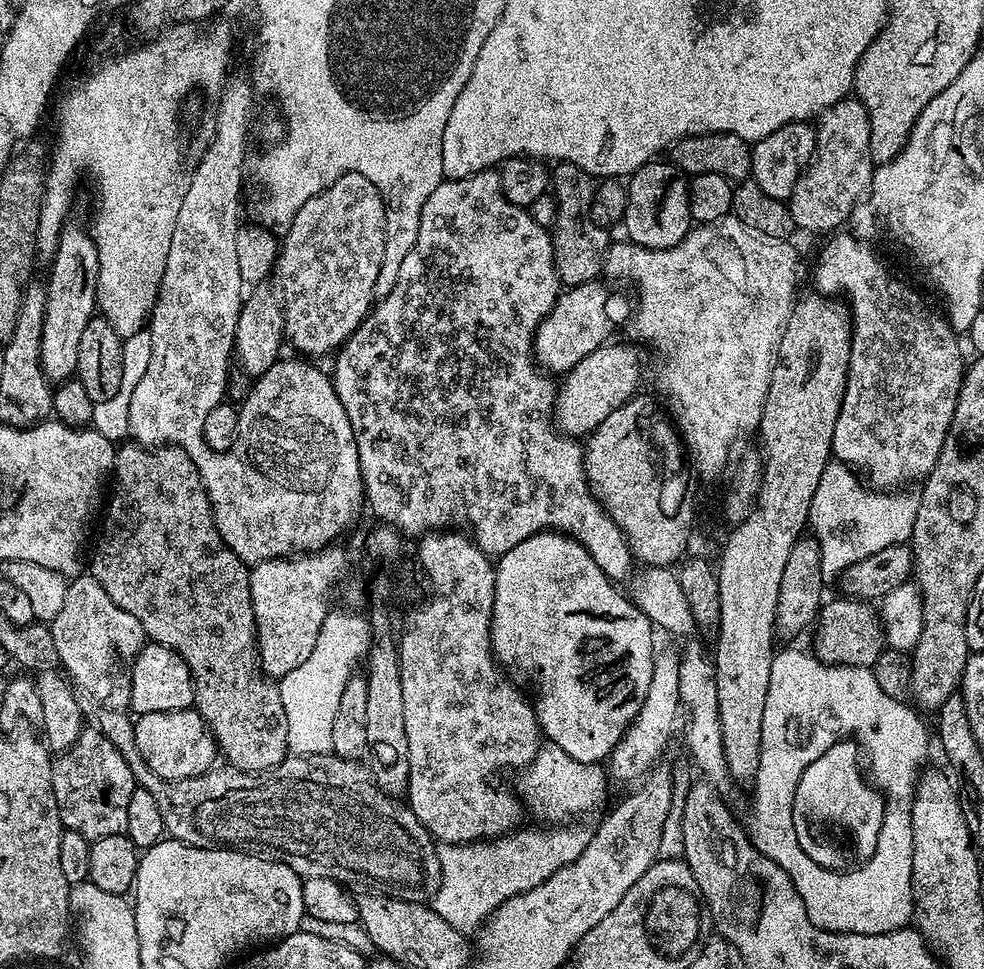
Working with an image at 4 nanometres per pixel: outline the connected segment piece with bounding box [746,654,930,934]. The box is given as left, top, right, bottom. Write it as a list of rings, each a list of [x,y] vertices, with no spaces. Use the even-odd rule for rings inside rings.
[[[780,654],[773,655],[770,690],[762,710],[758,774],[751,785],[752,817],[746,820],[746,828],[752,845],[790,874],[814,926],[827,932],[850,934],[898,932],[907,929],[914,916],[912,797],[916,795],[920,763],[928,756],[930,728],[920,724],[911,707],[900,712],[905,701],[889,699],[878,686],[872,668],[815,667],[784,664]],[[849,738],[865,753],[868,751],[871,783],[883,793],[885,800],[882,830],[867,855],[868,868],[860,874],[841,863],[829,865],[810,859],[798,844],[791,822],[798,777],[796,760],[812,761],[825,754],[830,746]]]

